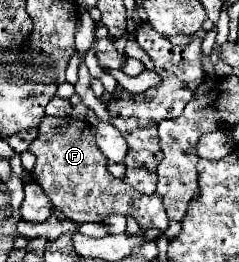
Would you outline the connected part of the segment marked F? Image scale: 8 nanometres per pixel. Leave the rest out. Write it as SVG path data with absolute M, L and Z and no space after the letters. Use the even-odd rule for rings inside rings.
M45 115L39 125L39 133L29 145L29 151L37 157L33 167L33 181L37 181L45 193L51 195L53 203L75 221L95 221L103 223L107 215L121 213L125 217L135 217L141 229L167 229L169 217L163 209L163 201L157 193L143 195L129 187L125 181L113 177L107 171L107 157L95 143L91 125L73 117ZM47 175L51 181L47 181Z

